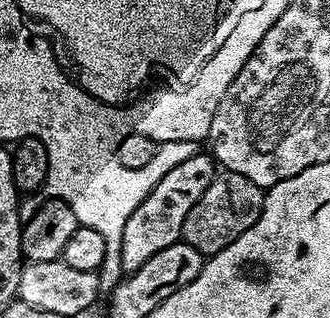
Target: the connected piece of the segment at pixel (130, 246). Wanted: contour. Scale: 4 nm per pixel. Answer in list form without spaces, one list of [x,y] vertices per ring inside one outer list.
[[[209,154],[190,155],[170,167],[158,179],[154,188],[146,191],[144,201],[132,209],[132,217],[124,224],[121,240],[121,260],[126,273],[140,269],[144,261],[148,261],[160,249],[168,249],[168,245],[179,242],[184,229],[184,217],[188,217],[188,209],[200,201],[204,189],[212,185],[216,174],[216,163]]]

